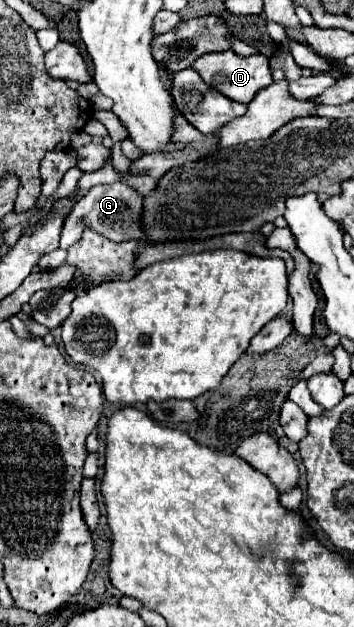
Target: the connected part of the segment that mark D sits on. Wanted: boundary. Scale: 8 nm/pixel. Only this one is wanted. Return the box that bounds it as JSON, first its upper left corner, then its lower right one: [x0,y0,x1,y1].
[191,51,273,103]

